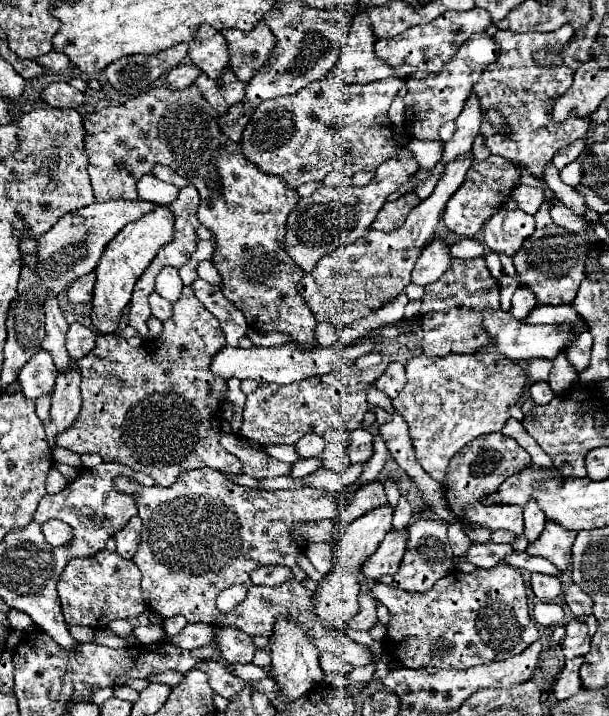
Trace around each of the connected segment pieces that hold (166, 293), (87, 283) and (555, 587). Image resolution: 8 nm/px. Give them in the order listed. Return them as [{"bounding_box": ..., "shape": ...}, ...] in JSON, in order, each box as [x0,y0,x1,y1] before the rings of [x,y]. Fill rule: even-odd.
[{"bounding_box":[155,267,183,303],"shape":[[[169,267],[169,269],[165,269],[157,275],[157,289],[155,291],[163,299],[175,303],[181,297],[181,289],[183,289],[183,283],[181,283],[181,277],[179,277],[177,269]]]},{"bounding_box":[67,273,95,303],"shape":[[[95,273],[83,275],[77,281],[73,281],[73,285],[67,291],[67,299],[71,303],[91,303],[93,299],[93,289],[95,289]]]},{"bounding_box":[531,573,561,603],"shape":[[[533,573],[531,575],[531,589],[539,601],[551,603],[561,593],[561,583],[559,583],[559,577]]]}]

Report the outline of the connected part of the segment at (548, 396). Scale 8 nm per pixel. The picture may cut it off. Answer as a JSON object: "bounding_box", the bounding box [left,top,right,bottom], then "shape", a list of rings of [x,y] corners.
{"bounding_box":[529,381,555,405],"shape":[[[545,381],[533,383],[531,389],[529,389],[529,395],[531,395],[531,399],[533,399],[535,405],[547,405],[555,397],[553,391],[551,391],[551,387],[549,387],[549,383],[545,383]]]}

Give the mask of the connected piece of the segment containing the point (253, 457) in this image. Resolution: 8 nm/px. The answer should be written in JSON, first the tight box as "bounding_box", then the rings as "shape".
{"bounding_box":[221,435,291,479],"shape":[[[223,435],[221,445],[233,453],[241,463],[243,463],[243,473],[255,479],[267,479],[267,477],[279,477],[279,475],[289,475],[291,465],[281,463],[277,459],[269,459],[263,451],[253,449],[245,439],[235,437],[235,435]]]}

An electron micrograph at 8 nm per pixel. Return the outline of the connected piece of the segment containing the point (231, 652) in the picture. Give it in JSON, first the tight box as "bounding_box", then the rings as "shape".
{"bounding_box":[213,625,257,664],"shape":[[[221,625],[215,627],[213,633],[215,633],[215,641],[217,641],[219,655],[223,661],[230,664],[251,663],[257,647],[247,633],[235,627],[221,627]]]}

